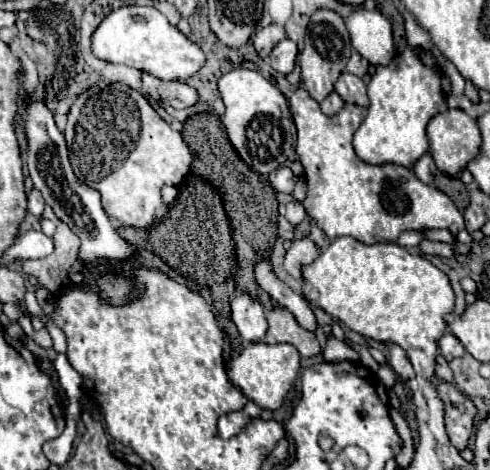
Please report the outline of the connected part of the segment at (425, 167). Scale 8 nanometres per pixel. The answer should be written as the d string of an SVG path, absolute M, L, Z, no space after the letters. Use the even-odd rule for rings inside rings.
M423 154L415 164L413 164L415 174L419 176L419 180L423 180L425 184L433 184L433 178L439 174L435 160L431 158L431 154Z

